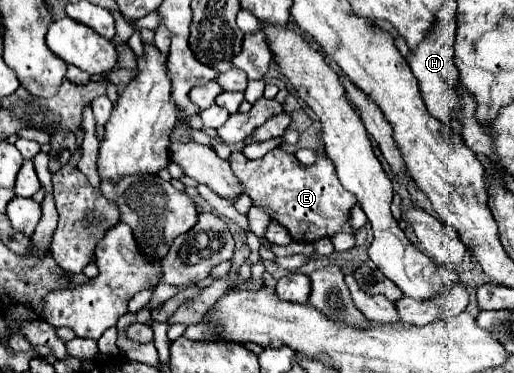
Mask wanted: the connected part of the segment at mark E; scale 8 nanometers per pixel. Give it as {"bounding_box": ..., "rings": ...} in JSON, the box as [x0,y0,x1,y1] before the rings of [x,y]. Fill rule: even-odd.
{"bounding_box":[228,147,357,243],"rings":[[[280,147],[256,160],[249,160],[242,152],[235,152],[228,161],[233,175],[241,181],[241,185],[245,185],[245,193],[253,199],[253,203],[263,207],[271,219],[281,223],[295,241],[313,243],[339,231],[353,233],[349,225],[349,211],[357,199],[343,189],[333,163],[321,151],[317,151],[313,165],[301,165],[295,155],[289,153],[288,157],[288,153]]]}

